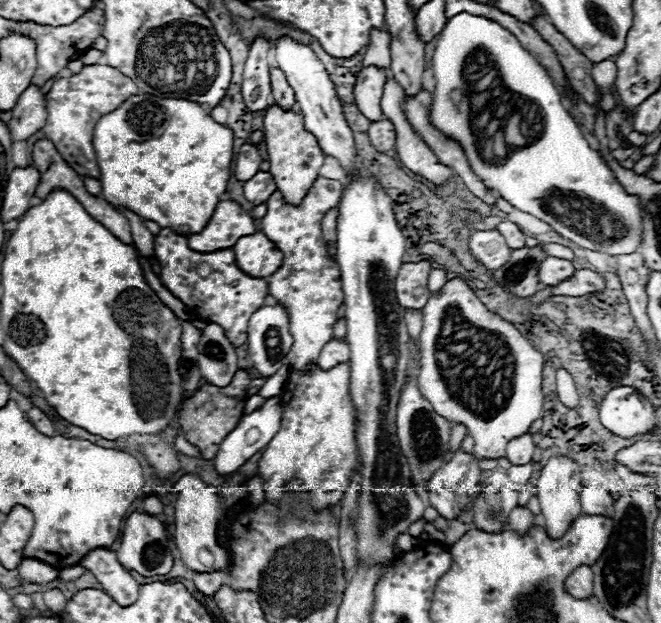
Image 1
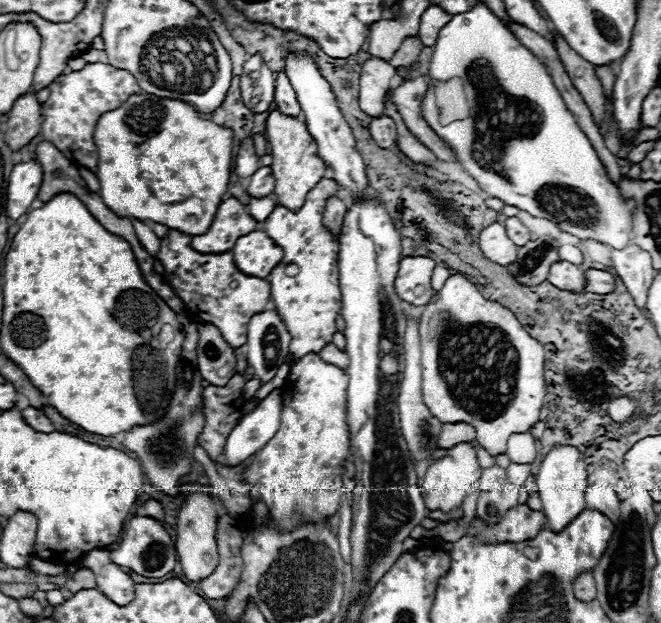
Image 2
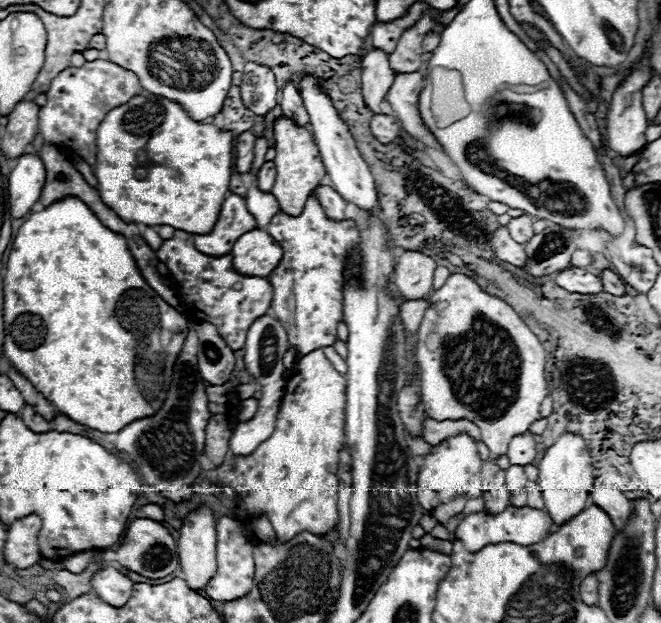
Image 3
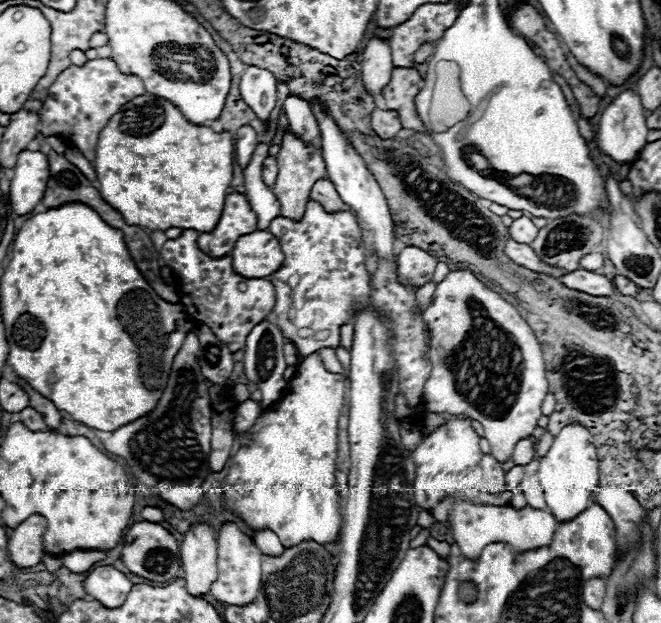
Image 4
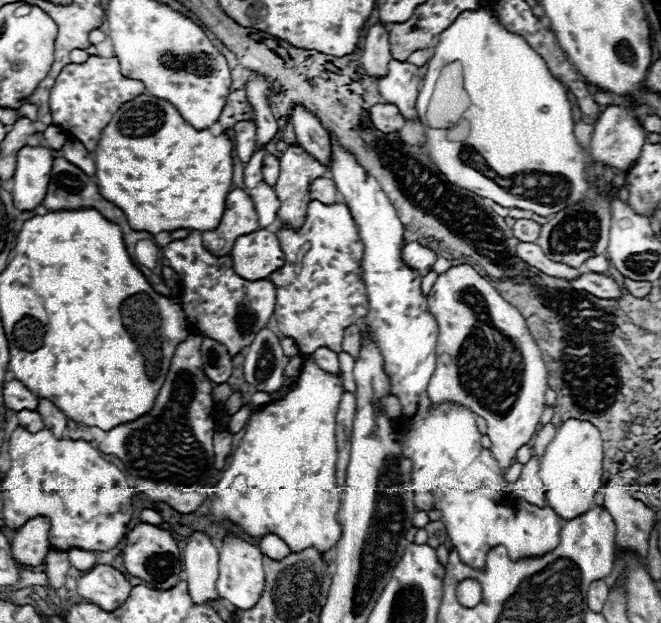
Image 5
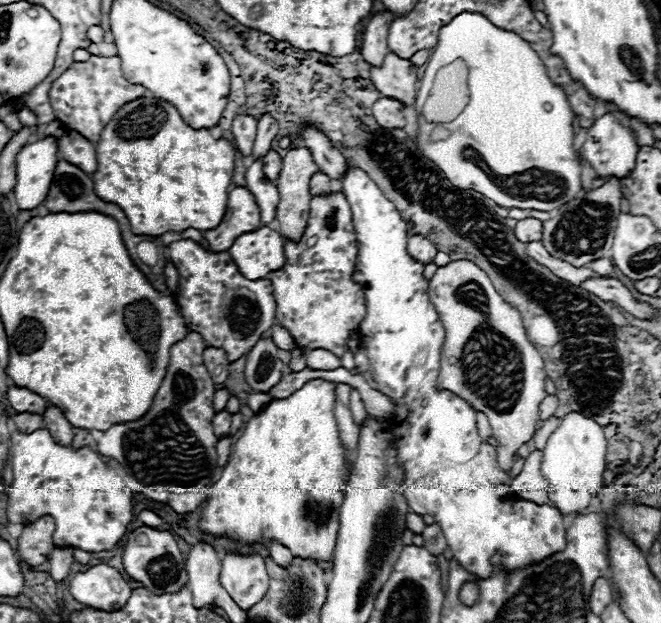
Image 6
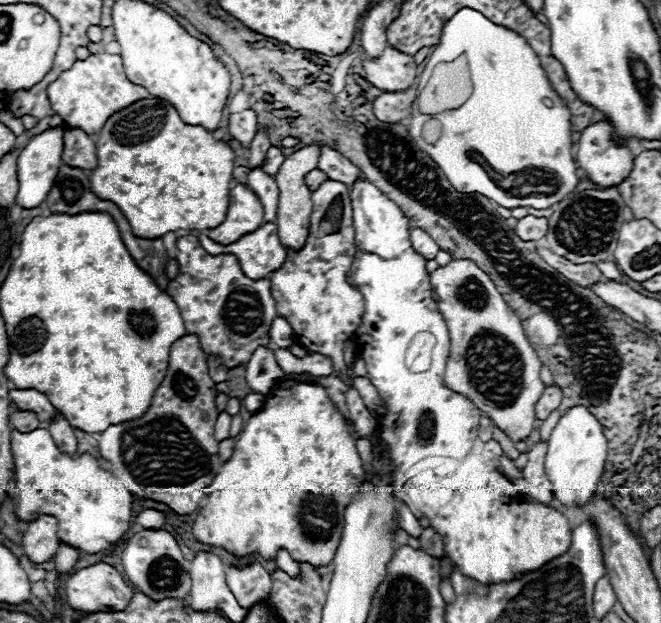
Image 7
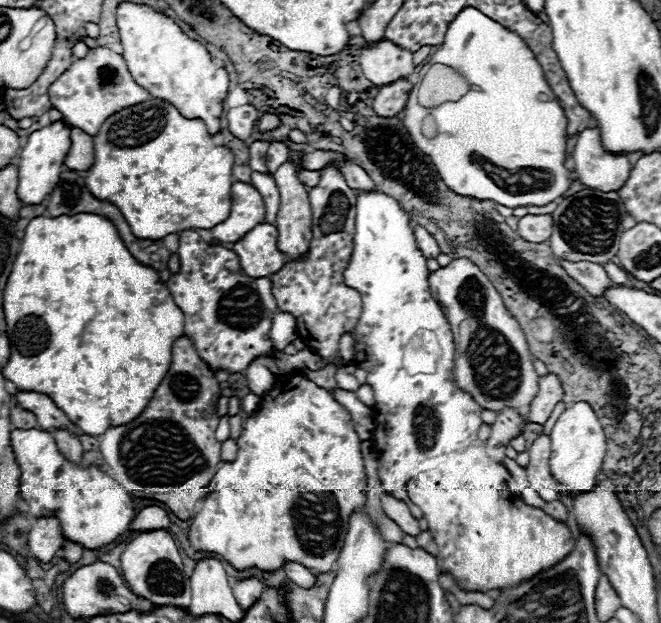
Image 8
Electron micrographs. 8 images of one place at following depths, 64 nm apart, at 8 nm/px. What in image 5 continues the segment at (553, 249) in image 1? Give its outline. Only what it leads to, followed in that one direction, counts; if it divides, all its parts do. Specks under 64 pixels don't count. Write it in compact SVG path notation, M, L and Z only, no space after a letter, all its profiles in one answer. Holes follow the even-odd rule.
M594 256L594 258L588 258L586 262L584 262L584 266L590 270L590 272L596 272L596 274L604 274L606 270L608 270L608 266L610 266L610 262L608 262L608 258L606 256Z

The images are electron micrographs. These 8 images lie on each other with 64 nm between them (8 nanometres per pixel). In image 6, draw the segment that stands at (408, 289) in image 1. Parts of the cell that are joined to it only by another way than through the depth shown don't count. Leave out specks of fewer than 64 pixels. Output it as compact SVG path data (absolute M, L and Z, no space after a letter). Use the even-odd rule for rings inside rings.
M414 234L408 238L408 252L412 254L412 258L420 260L422 264L428 264L434 260L438 250L428 238L424 238L422 234Z

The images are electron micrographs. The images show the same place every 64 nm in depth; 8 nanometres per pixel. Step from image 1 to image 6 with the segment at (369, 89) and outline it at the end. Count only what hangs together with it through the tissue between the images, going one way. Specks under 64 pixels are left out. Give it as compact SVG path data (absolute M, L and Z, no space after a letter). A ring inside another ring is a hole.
M380 10L376 14L370 16L364 32L362 32L362 56L368 64L372 66L380 66L386 58L388 44L386 44L386 36L388 36L388 28L394 22L394 14L388 10Z

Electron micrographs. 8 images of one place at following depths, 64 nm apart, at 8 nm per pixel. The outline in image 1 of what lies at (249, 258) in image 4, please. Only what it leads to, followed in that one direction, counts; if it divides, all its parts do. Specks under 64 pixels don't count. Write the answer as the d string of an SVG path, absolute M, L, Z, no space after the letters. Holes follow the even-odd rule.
M262 232L242 236L234 246L234 256L238 268L254 278L268 278L282 264L282 252Z

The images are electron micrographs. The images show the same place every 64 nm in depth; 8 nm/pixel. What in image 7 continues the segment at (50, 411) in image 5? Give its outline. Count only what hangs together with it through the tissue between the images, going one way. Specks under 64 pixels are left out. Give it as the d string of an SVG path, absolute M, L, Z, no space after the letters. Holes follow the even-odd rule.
M62 414L54 422L48 424L48 430L50 430L54 442L60 446L60 450L64 450L66 454L76 454L78 440L74 436L74 428L68 424L68 420Z

